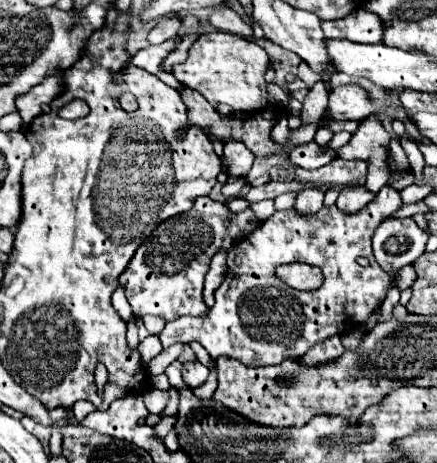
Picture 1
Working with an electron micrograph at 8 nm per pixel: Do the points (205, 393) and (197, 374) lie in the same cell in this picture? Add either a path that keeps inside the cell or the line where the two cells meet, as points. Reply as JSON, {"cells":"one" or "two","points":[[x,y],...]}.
{"cells":"two","points":[[193,389],[202,386],[207,381],[209,375],[208,367]]}

